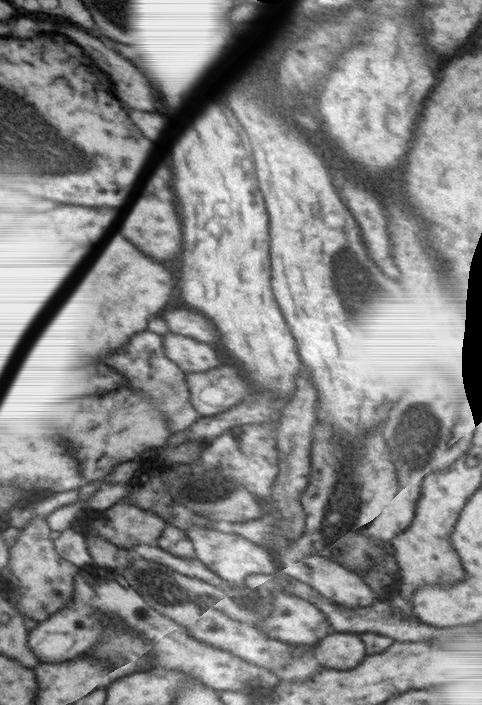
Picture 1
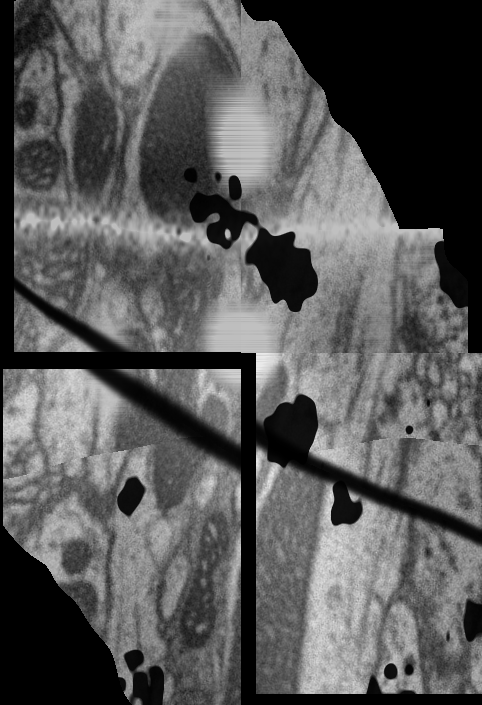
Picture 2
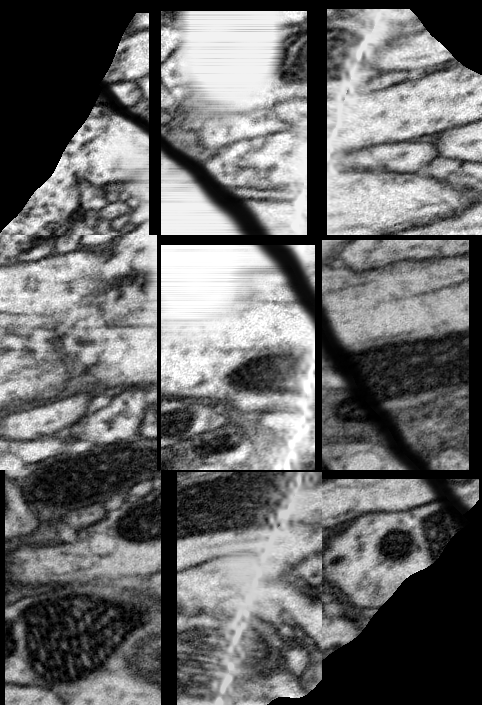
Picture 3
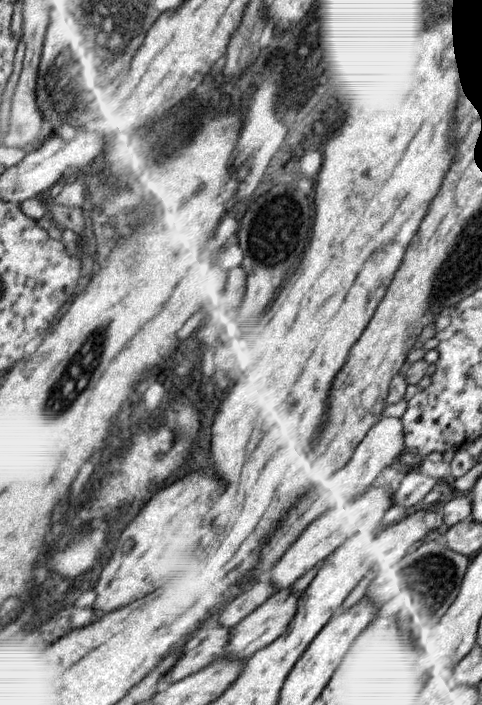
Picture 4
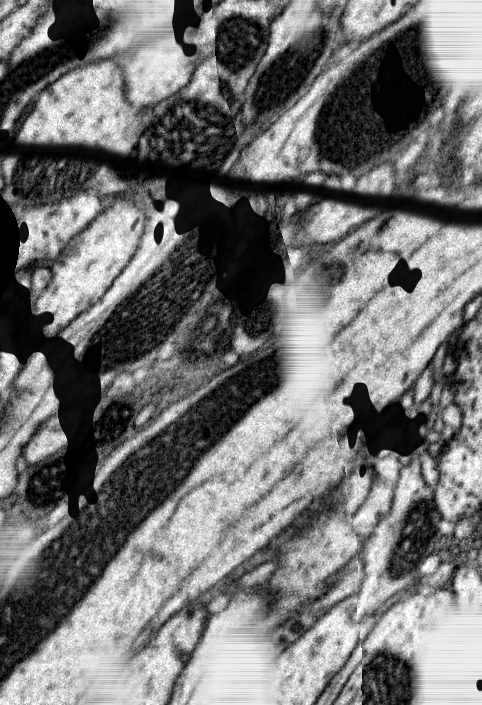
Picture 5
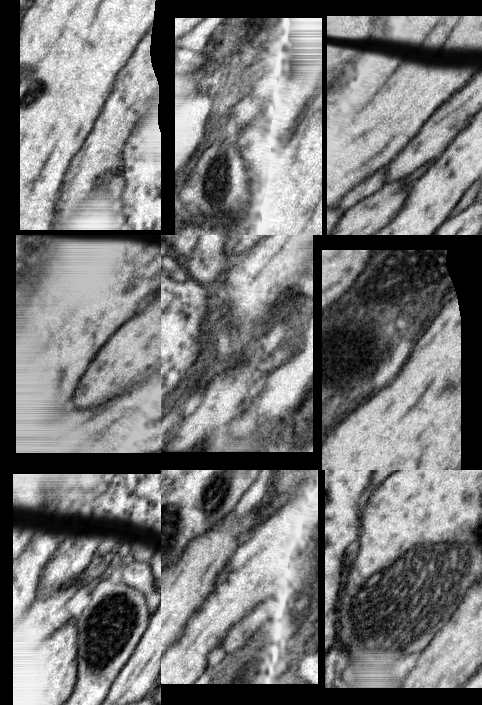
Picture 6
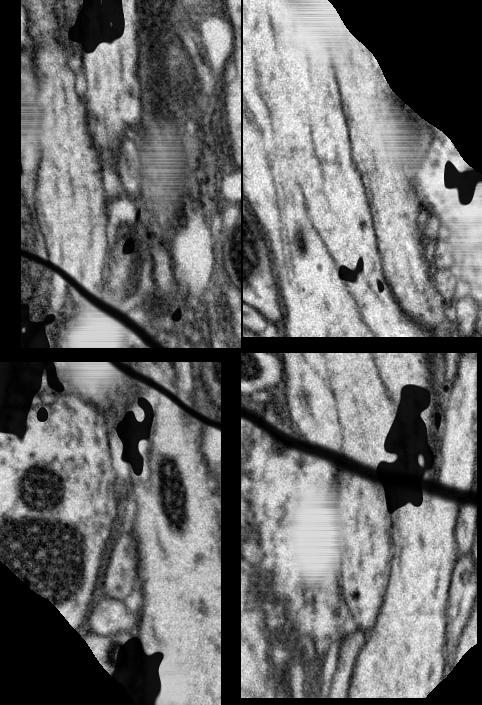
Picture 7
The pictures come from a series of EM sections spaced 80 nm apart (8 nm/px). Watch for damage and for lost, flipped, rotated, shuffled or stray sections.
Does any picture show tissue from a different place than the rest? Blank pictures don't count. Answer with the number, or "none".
1

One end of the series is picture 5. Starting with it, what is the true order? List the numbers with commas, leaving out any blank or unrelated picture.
5, 2, 3, 6, 7, 4

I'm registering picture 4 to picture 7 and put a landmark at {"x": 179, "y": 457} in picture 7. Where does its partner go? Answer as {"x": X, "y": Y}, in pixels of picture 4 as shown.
{"x": 105, "y": 362}

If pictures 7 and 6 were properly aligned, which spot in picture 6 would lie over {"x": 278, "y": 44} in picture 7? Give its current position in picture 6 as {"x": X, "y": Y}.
{"x": 427, "y": 431}

